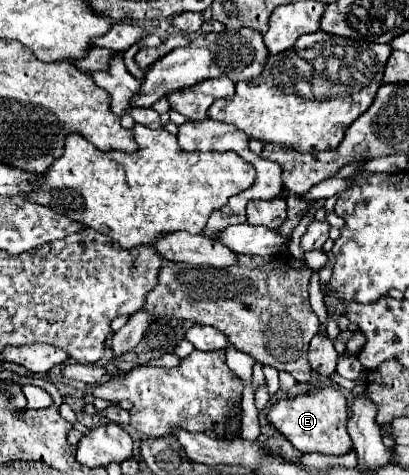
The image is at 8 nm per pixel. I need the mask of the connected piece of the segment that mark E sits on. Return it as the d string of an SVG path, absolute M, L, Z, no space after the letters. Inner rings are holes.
M326 386L318 392L298 394L296 398L278 400L268 414L268 420L300 450L300 452L320 452L320 454L348 454L352 450L352 440L346 432L348 422L348 402L340 390Z

